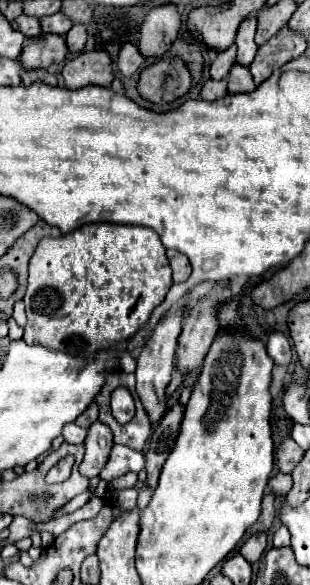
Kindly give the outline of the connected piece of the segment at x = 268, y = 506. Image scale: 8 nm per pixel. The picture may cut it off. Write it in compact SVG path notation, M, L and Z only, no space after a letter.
M266 493L262 499L262 515L258 521L264 521L264 531L268 531L272 527L272 521L276 517L276 507L274 507L274 495Z

